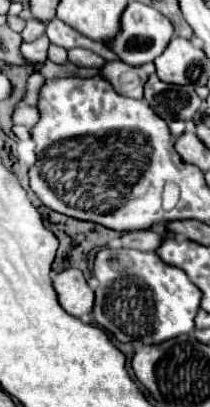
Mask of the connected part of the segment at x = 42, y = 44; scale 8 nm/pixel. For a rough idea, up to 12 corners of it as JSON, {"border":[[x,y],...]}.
{"border":[[46,35],[20,45],[20,57],[28,63],[46,61]]}

